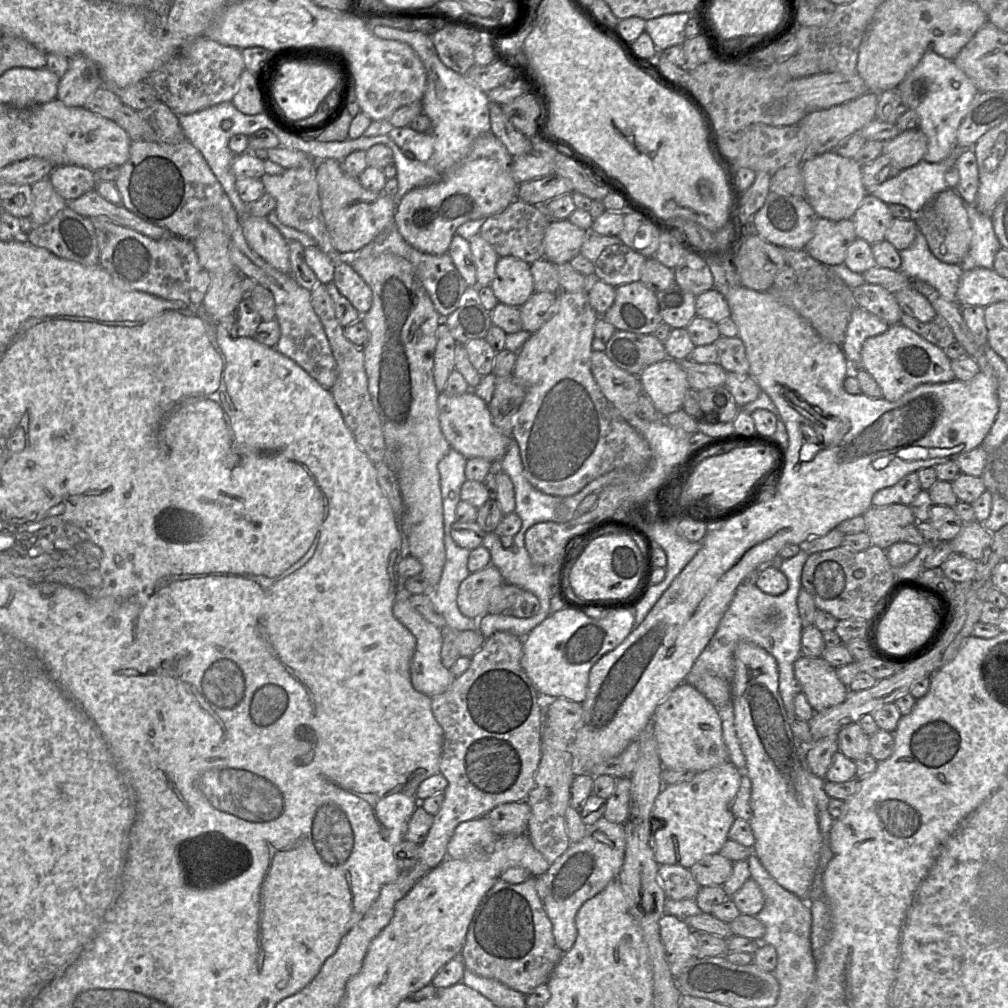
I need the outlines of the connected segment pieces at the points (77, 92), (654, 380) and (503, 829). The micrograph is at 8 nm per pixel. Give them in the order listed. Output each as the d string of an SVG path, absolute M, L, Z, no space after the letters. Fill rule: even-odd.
M84 55L70 58L56 98L68 107L84 107L88 97L105 84L99 66Z
M672 358L666 359L648 366L639 375L642 391L653 403L662 417L666 417L683 408L683 401L687 391L690 389L687 375L680 363Z
M523 802L498 805L485 816L498 836L527 833L530 807Z

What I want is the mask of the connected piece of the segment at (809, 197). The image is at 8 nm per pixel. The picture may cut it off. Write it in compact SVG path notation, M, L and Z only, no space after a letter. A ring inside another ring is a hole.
M834 151L807 157L802 163L806 200L820 218L842 221L853 218L867 194L863 185L862 167L852 158L844 158Z

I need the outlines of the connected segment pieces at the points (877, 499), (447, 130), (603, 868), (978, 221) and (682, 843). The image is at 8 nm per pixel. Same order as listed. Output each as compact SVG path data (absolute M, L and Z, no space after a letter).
M912 472L904 476L895 485L876 492L872 498L872 505L903 504L910 506L921 490L918 473Z
M376 26L372 33L381 39L408 44L422 61L427 73L426 89L421 103L422 113L431 120L431 128L427 132L417 132L409 126L393 127L387 120L387 135L402 151L412 152L415 159L430 165L438 173L445 174L467 156L477 137L490 131L490 100L487 94L442 63L430 35L387 26Z
M602 816L594 824L587 826L585 836L579 842L571 843L568 849L555 862L550 864L545 874L541 876L536 876L536 877L542 877L543 882L545 883L545 896L542 899L542 904L547 916L549 917L552 923L552 932L553 932L555 943L557 947L560 950L562 950L564 953L567 952L573 946L577 937L577 928L575 925L575 916L577 914L577 911L585 901L592 898L599 892L601 892L608 885L609 882L611 882L614 879L617 879L624 862L625 846L626 846L626 832L625 832L624 824L617 824L617 823L610 822Z
M965 203L972 239L969 252L961 267L963 271L974 268L993 269L995 256L1001 249L993 228L991 215L980 213L974 206Z
M728 761L697 773L689 781L663 786L651 812L651 846L659 865L690 868L703 858L720 852L736 819L731 805L742 774L743 771Z

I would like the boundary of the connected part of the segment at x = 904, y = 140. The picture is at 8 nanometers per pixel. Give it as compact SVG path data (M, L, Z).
M920 129L909 130L884 142L882 154L891 158L893 167L905 170L924 160L927 145L927 137Z

